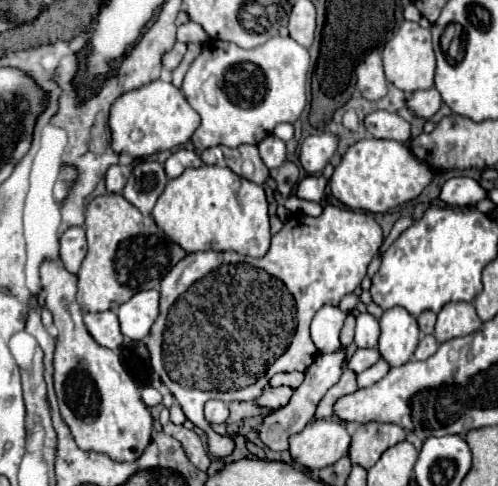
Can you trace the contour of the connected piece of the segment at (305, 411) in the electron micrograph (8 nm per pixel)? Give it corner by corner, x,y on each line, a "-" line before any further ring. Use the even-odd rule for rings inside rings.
340,347
340,349
334,351
334,353
322,353
322,355
318,355
318,357
314,359
314,363
310,365
310,369
306,369
306,379
304,379
304,383
294,391
290,403
284,405
282,409
270,413
270,415
264,419
264,423
262,423
262,427
260,427
260,439
262,439
264,445
268,445
268,447
274,449
274,451
286,451
286,449
288,449
288,439
290,439
292,435
300,433
300,431
308,425
308,421
312,421
312,417
314,417
314,413
316,413
316,405
318,405
320,399
326,395
326,391
340,379
344,361
346,361
346,349
344,349
344,347

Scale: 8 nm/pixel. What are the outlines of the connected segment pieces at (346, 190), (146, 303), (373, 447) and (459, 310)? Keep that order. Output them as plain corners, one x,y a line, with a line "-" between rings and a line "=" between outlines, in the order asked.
362,139
344,153
330,179
330,187
332,195
352,209
384,213
396,205
416,199
432,179
434,169
428,163
418,161
408,145
388,139
=
158,289
136,293
130,301
120,305
116,311
122,333
134,341
142,341
150,333
150,327
158,317
158,307
160,307
=
376,421
358,425
358,429
351,437
350,459
354,465
370,469
388,447
404,439
406,431
400,425
376,423
=
464,301
448,303
438,313
434,337
438,343
444,343
444,341
450,341
456,337
470,335
476,329
480,329
480,325
482,325
482,321
478,319
472,303
464,303

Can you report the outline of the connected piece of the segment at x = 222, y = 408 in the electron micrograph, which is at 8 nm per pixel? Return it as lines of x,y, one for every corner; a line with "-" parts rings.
208,401
206,407
204,407
204,415
206,415
206,421
210,425
226,423
226,419
228,419
228,405
224,401

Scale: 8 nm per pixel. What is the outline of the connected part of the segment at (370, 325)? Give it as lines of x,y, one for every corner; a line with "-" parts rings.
362,313
356,319
356,339
354,339
354,343
358,347
376,347
378,345
378,335
380,335
378,319
370,313

